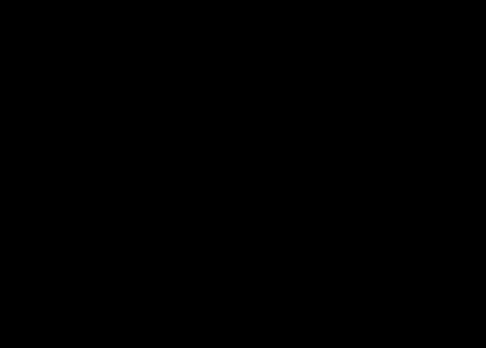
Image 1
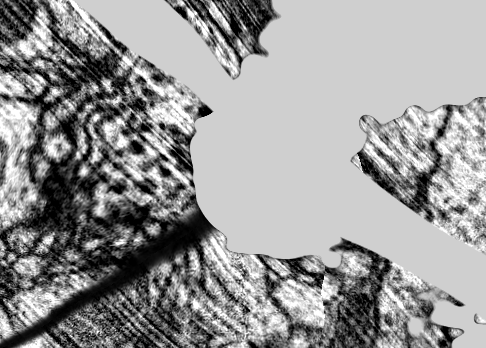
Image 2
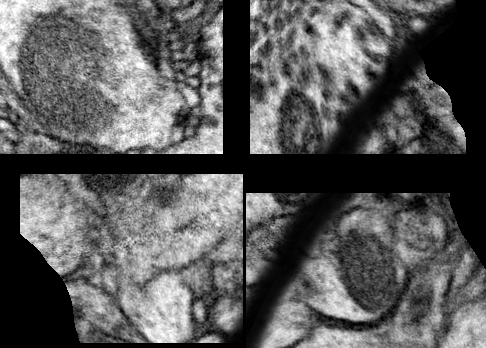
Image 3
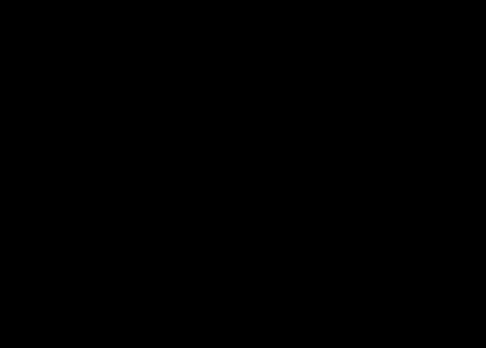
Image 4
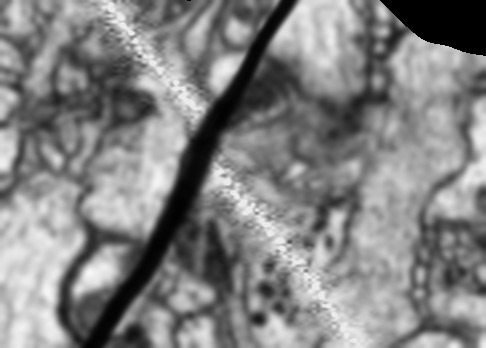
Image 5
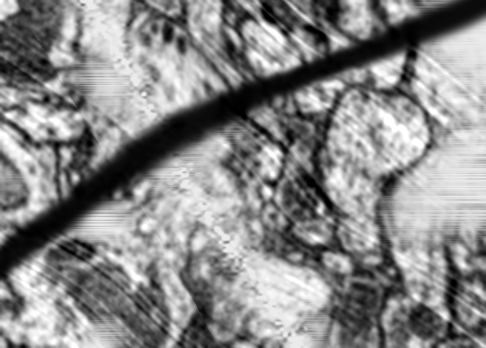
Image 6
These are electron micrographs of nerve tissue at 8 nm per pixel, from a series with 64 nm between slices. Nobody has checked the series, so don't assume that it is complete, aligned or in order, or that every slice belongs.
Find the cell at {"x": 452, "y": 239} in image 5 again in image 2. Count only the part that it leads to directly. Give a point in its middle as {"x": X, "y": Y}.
{"x": 30, "y": 266}

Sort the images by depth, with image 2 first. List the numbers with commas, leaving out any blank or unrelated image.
2, 3, 6, 5

